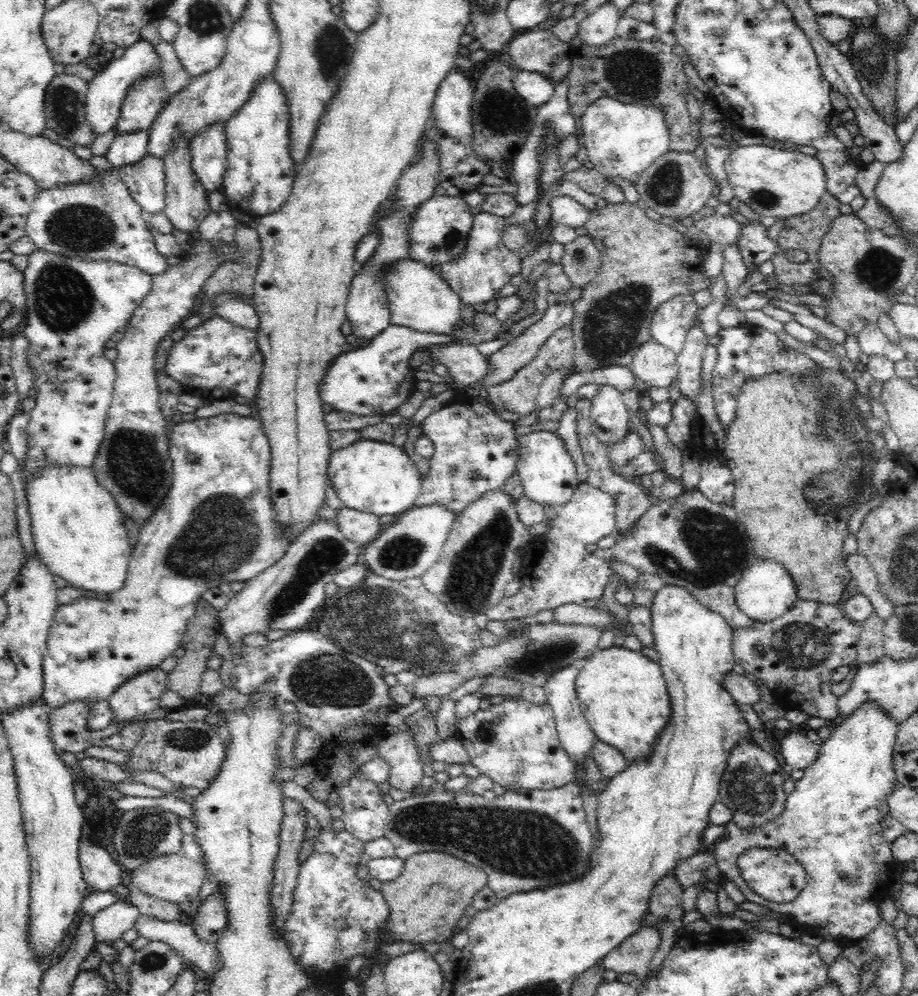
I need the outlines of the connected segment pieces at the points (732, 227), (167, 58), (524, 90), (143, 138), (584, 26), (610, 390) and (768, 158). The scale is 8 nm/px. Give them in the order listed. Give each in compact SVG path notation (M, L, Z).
M720 204L713 216L703 217L695 222L694 233L701 234L709 242L718 242L721 246L737 244L744 226L734 220L730 204Z
M161 40L154 49L156 49L158 59L160 59L158 73L163 78L168 93L172 96L190 82L190 77L188 77L186 69L180 64L173 43Z
M520 70L512 80L518 95L534 106L542 106L551 96L554 85L538 72Z
M149 130L118 133L104 157L114 165L115 169L119 169L121 166L133 164L148 156L148 142L150 142Z
M612 1L605 2L592 14L583 18L577 36L583 40L583 44L594 47L603 45L617 35L620 17L620 11L616 10Z
M602 384L599 388L599 391L592 398L592 408L590 410L590 420L592 421L591 432L596 436L603 445L604 444L616 444L616 442L620 442L620 440L624 439L629 433L632 431L629 428L632 426L630 417L628 415L628 408L624 405L624 401L622 401L622 392L613 386L608 384Z
M765 145L740 146L736 148L724 163L728 183L734 189L734 197L749 206L759 218L774 217L786 219L796 217L813 210L826 191L826 172L816 156L807 156L792 149L770 148Z

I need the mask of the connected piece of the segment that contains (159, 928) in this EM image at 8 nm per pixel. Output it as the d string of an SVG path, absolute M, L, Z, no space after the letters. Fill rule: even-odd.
M141 915L133 927L139 936L144 936L148 941L165 942L180 953L192 967L200 968L208 978L212 978L220 968L216 943L200 939L188 920L165 922Z

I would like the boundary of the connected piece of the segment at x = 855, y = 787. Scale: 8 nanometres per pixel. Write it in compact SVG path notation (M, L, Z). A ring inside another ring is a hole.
M867 703L863 706L860 706L860 709L854 710L848 718L845 718L842 723L838 726L833 727L831 735L823 741L821 747L819 748L818 759L809 767L804 769L804 776L799 780L795 781L794 790L787 796L785 807L783 811L776 815L776 818L769 820L767 823L764 823L764 826L758 827L755 831L750 831L750 829L742 829L738 826L736 822L730 820L727 825L725 825L725 836L717 843L714 848L714 857L716 857L716 865L720 869L720 872L728 881L736 883L736 886L741 890L741 893L745 896L745 900L750 902L755 902L760 906L764 906L768 910L774 911L774 913L781 913L788 917L789 921L796 925L805 925L805 926L814 926L818 928L819 936L825 938L825 940L830 940L832 942L840 942L844 938L864 938L867 934L870 934L878 926L878 923L882 920L886 920L889 914L881 912L883 909L882 905L887 904L888 896L890 895L891 888L891 877L893 873L896 872L896 860L893 857L891 851L891 844L884 841L882 837L882 820L883 816L889 814L889 806L887 803L888 795L896 788L898 782L896 781L896 773L894 773L894 764L893 764L893 750L896 742L896 733L899 727L899 723L895 720L892 720L876 703ZM762 847L772 847L780 850L785 850L788 854L792 854L794 858L805 868L807 883L805 887L800 891L800 894L792 900L792 902L782 902L782 904L777 904L771 900L766 902L761 896L758 896L753 890L747 888L746 882L742 878L740 870L737 867L737 860L740 856L740 853L745 850L750 850L750 848L762 848ZM846 876L857 876L859 882L857 884L848 883L844 881L843 878Z

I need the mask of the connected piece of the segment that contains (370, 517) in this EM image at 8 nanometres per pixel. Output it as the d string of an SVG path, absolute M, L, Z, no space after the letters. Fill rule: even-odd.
M344 506L337 511L337 523L347 539L366 547L384 528L379 516Z

